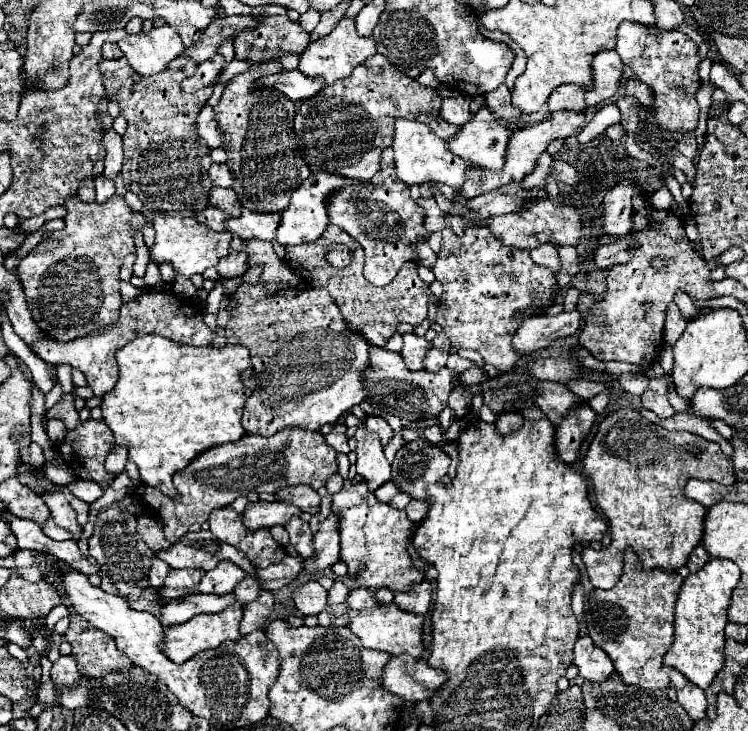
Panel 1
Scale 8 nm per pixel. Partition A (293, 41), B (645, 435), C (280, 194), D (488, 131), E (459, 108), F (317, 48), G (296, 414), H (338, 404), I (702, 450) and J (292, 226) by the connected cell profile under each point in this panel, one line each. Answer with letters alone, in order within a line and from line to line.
A
B I
C
D
E
F
G H
J

